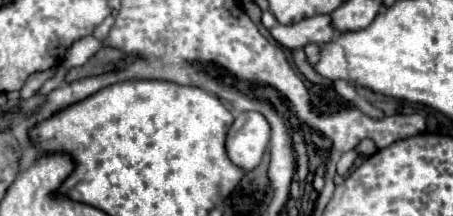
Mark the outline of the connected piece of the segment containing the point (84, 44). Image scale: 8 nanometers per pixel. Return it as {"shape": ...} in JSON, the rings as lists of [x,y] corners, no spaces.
{"shape":[[[86,36],[78,42],[74,42],[66,54],[66,60],[62,62],[62,66],[66,68],[76,68],[76,66],[84,66],[100,48],[104,48],[104,42],[100,42],[94,36]]]}

